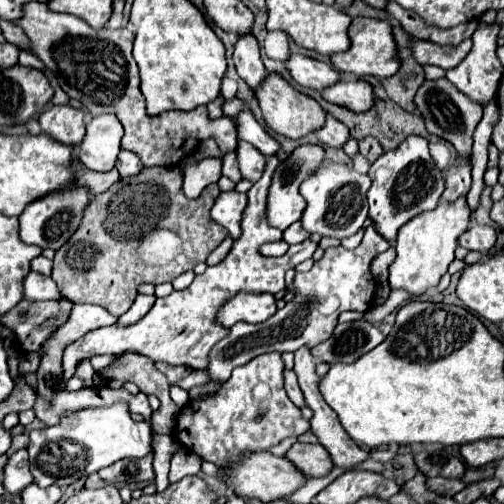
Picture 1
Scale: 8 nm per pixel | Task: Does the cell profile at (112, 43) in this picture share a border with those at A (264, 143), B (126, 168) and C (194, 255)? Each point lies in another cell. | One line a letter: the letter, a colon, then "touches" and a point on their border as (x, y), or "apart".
A: touches (236, 130)
B: touches (137, 154)
C: touches (161, 166)

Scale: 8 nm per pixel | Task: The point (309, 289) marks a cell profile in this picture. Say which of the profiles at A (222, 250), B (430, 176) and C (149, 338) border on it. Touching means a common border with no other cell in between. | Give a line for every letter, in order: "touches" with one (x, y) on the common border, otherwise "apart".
A: apart
B: touches (382, 234)
C: touches (211, 350)

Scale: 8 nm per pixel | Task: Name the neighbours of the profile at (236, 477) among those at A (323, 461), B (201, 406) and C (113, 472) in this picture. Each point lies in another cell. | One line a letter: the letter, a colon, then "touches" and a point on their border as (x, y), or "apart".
A: touches (297, 466)
B: touches (243, 455)
C: apart

